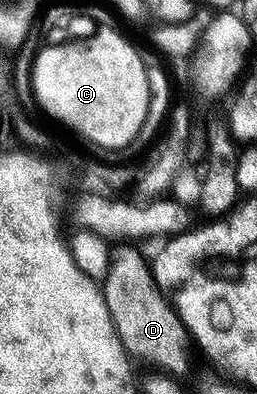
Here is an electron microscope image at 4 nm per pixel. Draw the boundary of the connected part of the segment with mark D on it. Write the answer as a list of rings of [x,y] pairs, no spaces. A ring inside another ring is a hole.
[[[117,242],[108,251],[107,273],[101,284],[106,309],[130,357],[141,356],[166,373],[181,378],[189,368],[189,333],[155,283],[150,263],[134,246],[131,242]]]

